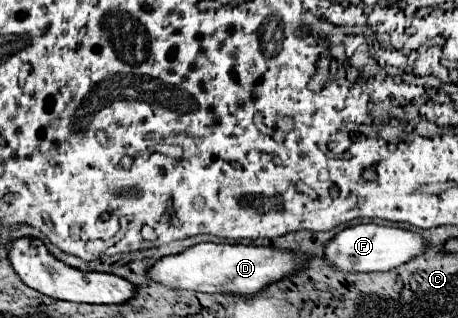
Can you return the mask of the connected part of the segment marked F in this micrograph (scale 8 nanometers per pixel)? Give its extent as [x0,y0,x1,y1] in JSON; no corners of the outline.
[324,224,428,272]

